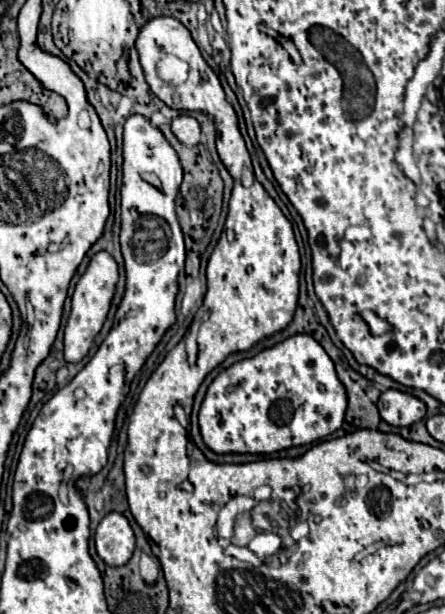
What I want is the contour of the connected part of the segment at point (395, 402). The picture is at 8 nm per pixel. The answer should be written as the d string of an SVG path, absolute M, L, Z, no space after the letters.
M388 389L380 395L378 411L386 423L396 425L396 427L406 427L406 425L412 425L412 423L424 419L426 405L410 393L402 393L398 389Z

